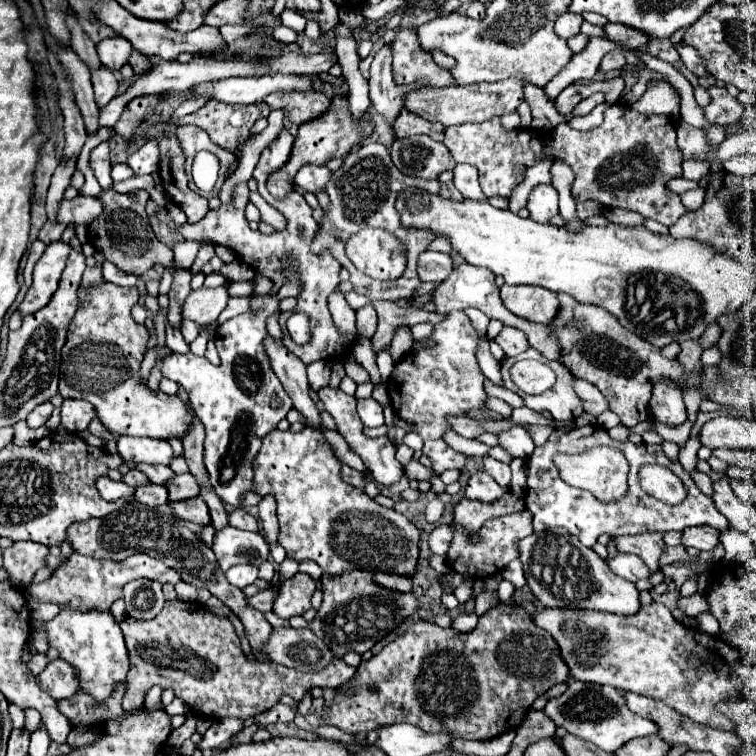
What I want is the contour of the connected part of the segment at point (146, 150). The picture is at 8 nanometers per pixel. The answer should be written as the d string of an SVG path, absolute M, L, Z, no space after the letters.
M145 141L135 153L129 155L127 165L133 169L135 175L155 173L159 167L159 145L157 145L157 141Z

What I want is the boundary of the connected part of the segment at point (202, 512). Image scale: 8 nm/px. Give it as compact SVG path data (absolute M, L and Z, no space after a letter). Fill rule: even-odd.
M193 497L187 501L177 501L177 503L169 503L173 507L173 513L183 519L183 521L191 521L197 525L209 525L211 517L209 517L209 509L205 505L205 501L201 497Z

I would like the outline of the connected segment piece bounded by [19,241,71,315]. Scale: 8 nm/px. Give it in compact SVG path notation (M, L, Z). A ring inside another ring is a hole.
M53 241L51 245L47 245L45 253L41 255L41 259L35 265L33 285L29 287L23 303L19 305L21 315L33 313L49 303L49 299L53 297L53 293L59 285L61 271L65 269L69 249L71 249L71 245L63 243L63 241Z

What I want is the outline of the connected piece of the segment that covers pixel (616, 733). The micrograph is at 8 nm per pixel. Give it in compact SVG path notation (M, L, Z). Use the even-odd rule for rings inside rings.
M571 681L567 691L561 697L549 701L543 711L555 721L555 725L565 727L571 735L595 743L599 749L607 753L615 753L619 747L623 747L627 741L635 737L657 733L657 725L647 717L639 717L637 713L631 713L631 709L627 709L625 705L623 691L609 685Z

